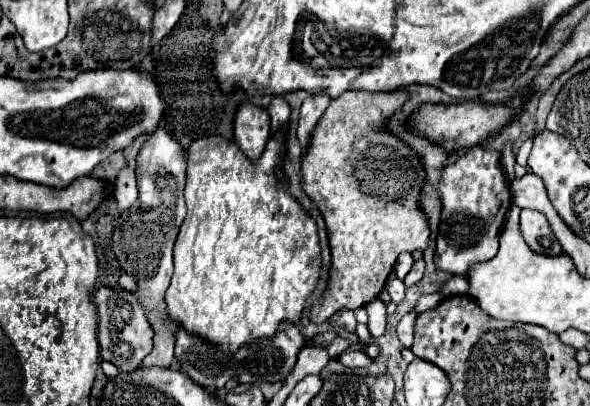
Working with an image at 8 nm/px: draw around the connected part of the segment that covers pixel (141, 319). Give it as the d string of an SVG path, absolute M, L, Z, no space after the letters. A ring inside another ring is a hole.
M100 287L92 293L94 305L98 309L98 341L100 357L112 361L120 371L132 371L142 365L142 359L152 351L152 327L146 319L144 309L134 299L134 293L118 287Z

